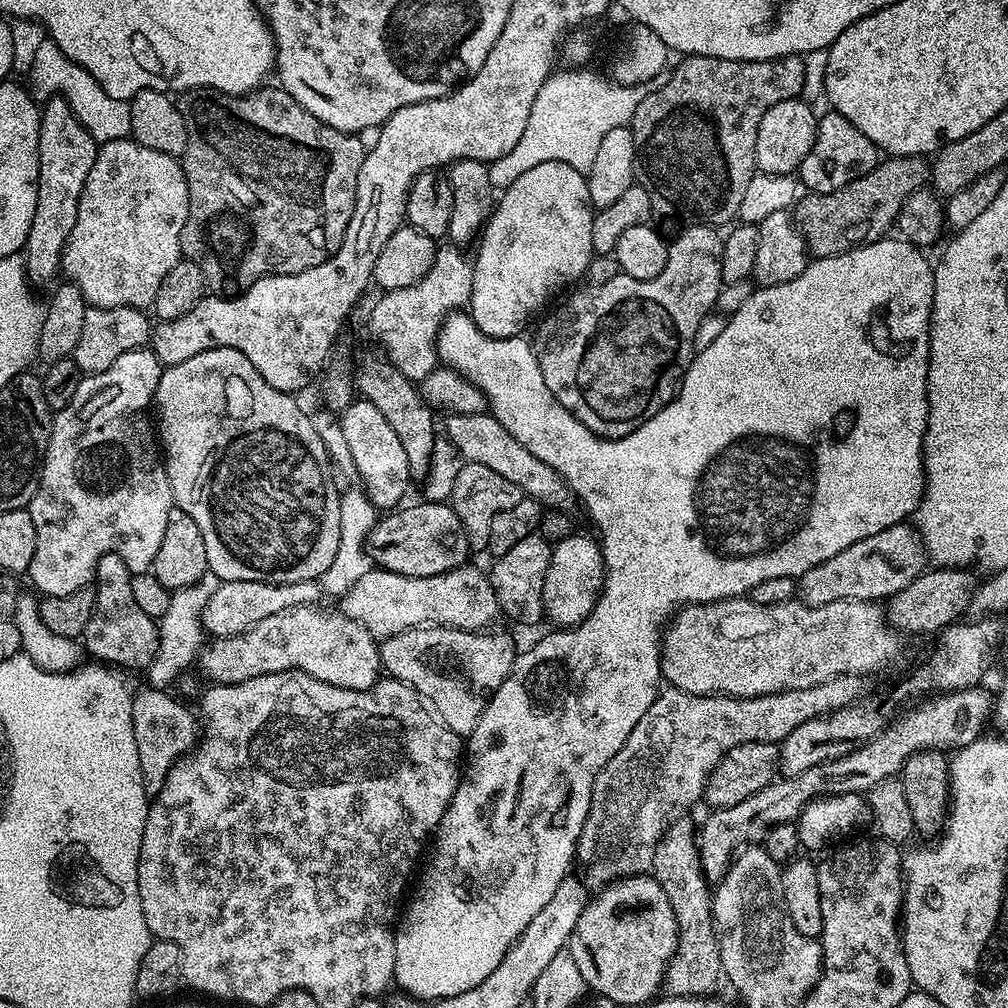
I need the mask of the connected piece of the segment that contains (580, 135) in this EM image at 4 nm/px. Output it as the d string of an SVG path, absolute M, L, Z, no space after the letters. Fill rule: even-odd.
M568 70L549 76L547 82L538 90L530 118L526 121L526 130L518 138L510 154L488 164L488 173L493 189L509 188L514 178L519 178L526 170L542 162L566 162L574 170L587 174L594 166L598 146L610 130L623 128L631 121L634 110L638 110L644 101L646 92L635 84L619 84L607 76L599 76L588 70Z

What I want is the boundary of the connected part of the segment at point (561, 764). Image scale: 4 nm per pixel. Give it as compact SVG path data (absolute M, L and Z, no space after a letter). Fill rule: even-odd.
M903 238L892 239L875 240L872 244L863 244L860 248L851 248L849 252L843 252L837 256L822 256L813 259L809 263L808 268L802 270L802 274L798 274L798 278L794 278L790 282L782 282L782 286L757 287L755 289L756 292L750 293L737 306L736 313L732 317L729 315L725 319L722 334L718 334L718 338L714 338L714 342L710 342L710 346L706 346L706 350L696 352L693 355L692 363L688 365L684 378L680 382L676 399L671 400L662 410L658 410L658 414L654 414L654 418L650 418L642 426L635 428L630 434L620 436L616 440L606 440L603 436L594 435L589 428L582 426L570 414L570 410L566 410L566 406L558 403L554 398L554 394L550 394L550 390L546 386L546 378L542 378L542 370L538 366L535 347L529 341L527 344L524 341L525 337L523 335L494 338L493 336L482 334L482 330L478 330L478 326L472 321L471 315L464 310L450 312L444 317L439 325L439 328L441 327L440 333L437 334L436 341L434 341L439 363L453 368L459 376L464 376L469 380L483 394L487 411L491 413L493 418L497 419L530 454L534 454L535 458L541 459L542 462L546 462L547 466L552 467L563 478L565 483L569 485L573 493L578 497L578 500L584 503L584 508L588 511L589 518L596 523L596 528L600 531L598 543L604 555L604 588L600 591L594 610L582 623L576 625L575 628L552 630L556 632L542 637L533 648L528 648L525 652L523 649L517 655L510 674L502 682L502 686L498 686L498 690L488 699L488 705L482 714L482 718L478 718L478 726L474 726L471 736L467 737L466 767L463 769L460 785L456 787L452 805L446 810L446 814L440 820L440 825L438 825L434 833L434 839L430 844L432 857L429 858L428 865L425 866L424 873L420 876L420 885L416 888L416 900L409 902L408 909L405 912L403 909L402 915L398 920L394 984L395 987L400 987L397 989L401 993L414 996L421 1002L427 1002L427 1000L435 1002L446 996L457 996L474 986L478 986L483 980L490 978L490 974L494 974L497 966L504 961L508 947L524 933L526 926L530 926L534 914L538 914L538 910L542 910L542 906L546 906L546 902L550 902L550 898L554 898L554 890L558 890L560 883L569 876L571 868L568 867L574 864L576 860L576 844L580 841L580 835L588 817L590 802L592 801L592 787L596 781L596 776L606 766L606 762L610 762L610 758L614 758L614 754L618 754L618 750L622 750L626 738L630 738L630 730L634 730L634 726L638 726L638 718L642 718L642 714L646 714L646 710L650 710L650 706L657 698L658 689L661 687L659 684L662 684L660 674L662 629L665 627L669 617L677 611L678 606L683 606L689 602L710 604L714 600L740 598L745 594L751 593L752 588L758 586L758 582L766 582L766 578L782 578L783 576L799 578L812 567L818 566L820 563L826 562L828 558L833 558L834 554L839 554L842 550L846 550L846 546L854 546L854 542L862 542L862 538L870 538L870 534L878 534L882 530L893 528L896 524L905 523L915 513L916 509L919 508L920 501L924 499L924 434L928 425L928 327L932 324L932 299L934 298L934 278L932 274L934 268L930 260L928 264L927 258L924 257L925 253L917 248L915 244L910 244Z

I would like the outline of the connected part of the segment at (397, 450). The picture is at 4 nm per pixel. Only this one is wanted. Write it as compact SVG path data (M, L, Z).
M363 398L353 399L338 421L342 426L342 434L346 434L346 446L350 446L350 454L354 458L356 476L364 479L363 491L377 509L395 509L401 503L399 500L403 498L410 481L406 450L402 450L398 434L394 434L390 422L382 418L382 410Z

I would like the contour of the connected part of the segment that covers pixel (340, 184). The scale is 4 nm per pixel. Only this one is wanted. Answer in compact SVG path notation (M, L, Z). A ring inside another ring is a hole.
M261 86L255 92L247 94L229 94L215 90L189 90L175 97L176 109L182 114L182 122L186 122L188 145L182 157L184 177L188 183L188 224L182 226L180 250L183 259L194 262L198 270L202 270L205 289L209 293L225 298L240 295L247 285L258 282L264 276L289 276L298 274L307 268L322 266L340 249L346 230L350 226L350 218L356 205L356 187L358 174L362 170L365 150L356 134L339 132L336 128L326 126L318 118L310 115L283 87L268 88Z

